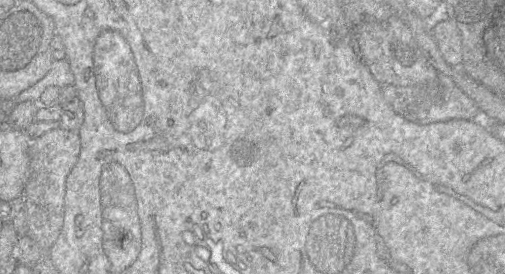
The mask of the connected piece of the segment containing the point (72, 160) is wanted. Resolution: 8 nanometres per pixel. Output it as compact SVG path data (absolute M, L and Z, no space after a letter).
M60 127L50 130L40 137L30 139L29 178L23 191L28 223L27 235L48 251L57 240L63 226L65 183L68 174L78 160L80 147L79 132Z

